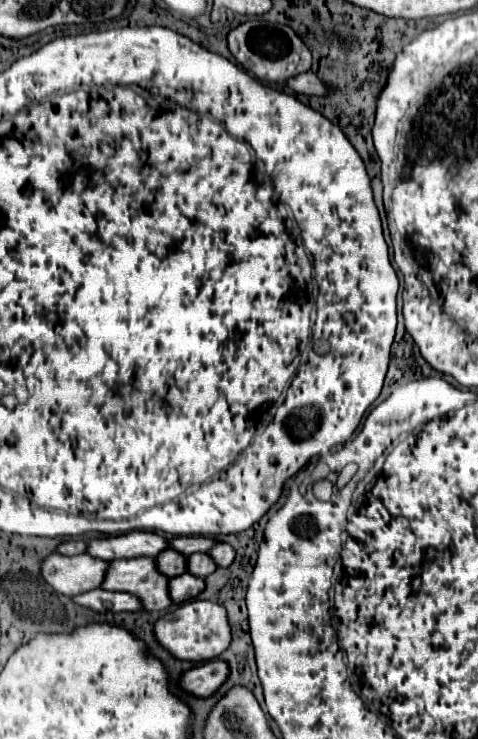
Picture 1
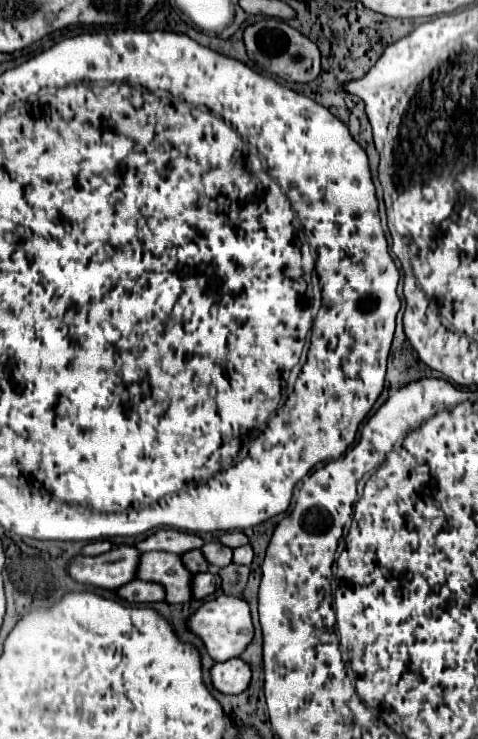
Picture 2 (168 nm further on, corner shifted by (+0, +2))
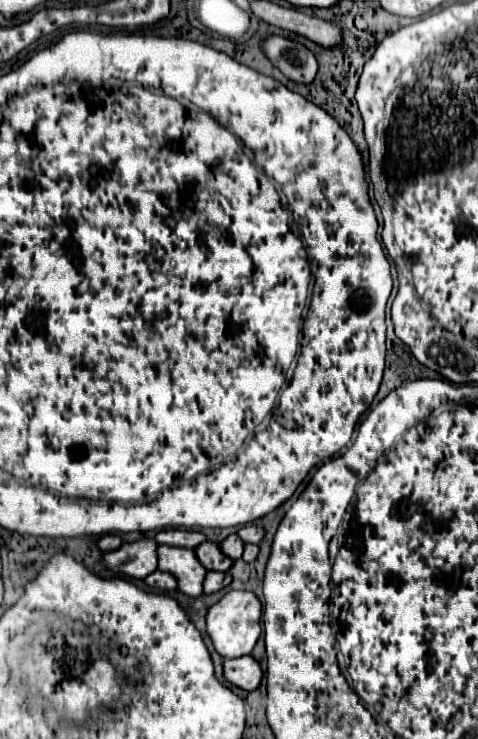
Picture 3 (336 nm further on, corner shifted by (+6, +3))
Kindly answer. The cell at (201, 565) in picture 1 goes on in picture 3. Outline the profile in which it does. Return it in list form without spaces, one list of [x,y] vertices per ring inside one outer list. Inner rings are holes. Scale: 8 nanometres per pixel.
[[[230,535],[224,543],[222,543],[222,551],[232,557],[232,559],[240,559],[242,553],[244,553],[244,541],[238,537],[238,535]]]

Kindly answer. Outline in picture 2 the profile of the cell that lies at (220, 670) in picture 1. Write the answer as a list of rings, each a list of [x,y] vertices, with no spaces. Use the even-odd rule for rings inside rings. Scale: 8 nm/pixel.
[[[240,658],[216,662],[210,668],[212,686],[222,694],[240,694],[250,682],[250,666]]]

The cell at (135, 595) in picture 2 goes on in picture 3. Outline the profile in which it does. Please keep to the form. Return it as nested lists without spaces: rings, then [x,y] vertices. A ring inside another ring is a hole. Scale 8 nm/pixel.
[[[154,571],[150,577],[146,577],[146,583],[158,591],[174,591],[178,587],[178,581],[172,573]]]

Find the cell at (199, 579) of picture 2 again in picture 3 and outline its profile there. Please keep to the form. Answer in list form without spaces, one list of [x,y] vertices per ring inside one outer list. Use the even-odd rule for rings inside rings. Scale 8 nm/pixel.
[[[210,571],[204,581],[204,593],[216,593],[232,583],[230,573],[220,573],[220,571]]]

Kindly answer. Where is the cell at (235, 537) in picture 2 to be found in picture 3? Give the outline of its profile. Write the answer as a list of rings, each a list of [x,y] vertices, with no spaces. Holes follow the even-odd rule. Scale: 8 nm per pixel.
[[[246,525],[246,527],[242,527],[240,531],[238,531],[238,535],[246,541],[246,543],[260,543],[262,541],[262,537],[264,537],[264,529],[262,527],[258,527],[258,525]]]

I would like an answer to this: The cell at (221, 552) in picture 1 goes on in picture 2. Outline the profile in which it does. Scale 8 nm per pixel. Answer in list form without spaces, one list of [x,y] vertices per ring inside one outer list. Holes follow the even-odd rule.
[[[248,544],[234,548],[234,556],[232,556],[234,564],[250,564],[252,558],[254,558],[254,552],[252,552],[252,548]]]

